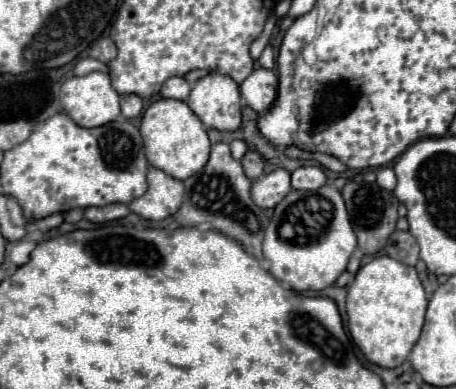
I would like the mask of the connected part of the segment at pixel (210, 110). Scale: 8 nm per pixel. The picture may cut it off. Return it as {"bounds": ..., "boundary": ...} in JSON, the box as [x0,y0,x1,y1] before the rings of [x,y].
{"bounds":[188,73,242,131],"boundary":[[[208,73],[198,79],[190,91],[188,107],[210,129],[236,131],[242,121],[238,83],[228,75]]]}

